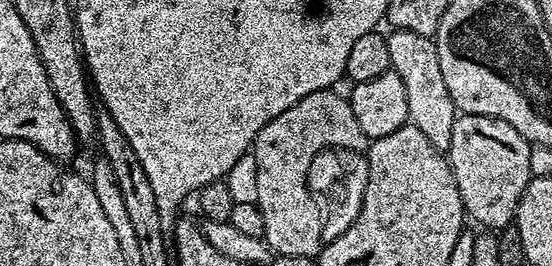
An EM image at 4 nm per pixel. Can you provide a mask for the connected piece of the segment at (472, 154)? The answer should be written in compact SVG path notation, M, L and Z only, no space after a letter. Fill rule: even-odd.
M458 114L454 117L452 126L452 142L448 149L450 169L456 178L456 186L460 190L462 211L476 223L482 224L486 230L501 230L511 227L518 215L518 203L532 179L528 166L528 154L531 145L508 122L501 118L488 118L480 114Z

